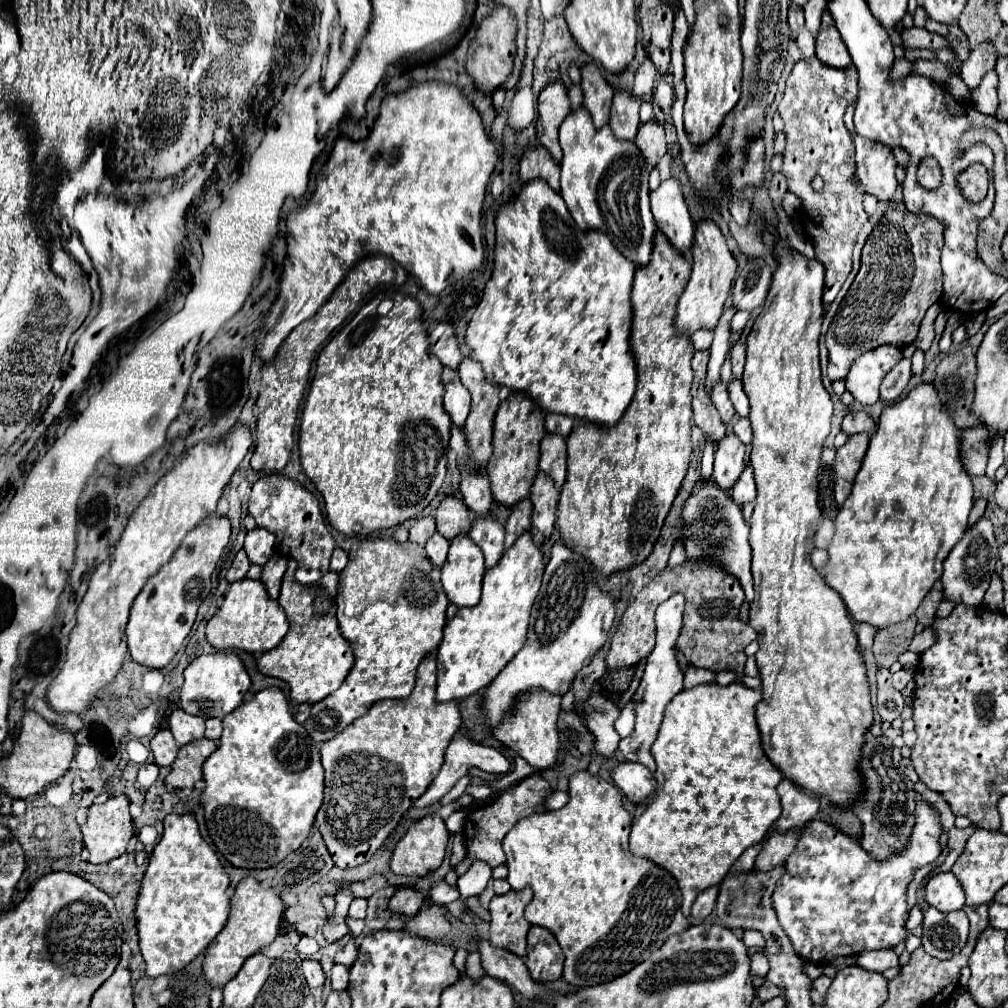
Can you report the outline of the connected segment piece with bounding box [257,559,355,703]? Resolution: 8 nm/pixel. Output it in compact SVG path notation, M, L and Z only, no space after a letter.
M289 559L287 571L281 585L279 605L289 619L289 631L277 649L259 655L257 669L263 675L277 677L289 685L293 703L319 703L325 695L331 695L347 677L353 667L353 651L349 641L341 635L335 619L335 595L337 595L337 573L329 571L315 585L299 585L295 581L297 561Z

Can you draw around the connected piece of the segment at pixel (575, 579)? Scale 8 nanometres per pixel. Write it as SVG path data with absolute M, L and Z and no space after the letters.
M563 543L553 545L551 559L545 567L543 585L531 609L527 641L517 657L513 657L513 661L493 679L493 685L485 689L481 707L485 713L485 723L491 731L513 713L513 705L521 693L543 689L551 695L563 697L569 691L575 675L589 665L593 655L605 645L609 627L615 619L615 601L599 591L591 571L591 565Z

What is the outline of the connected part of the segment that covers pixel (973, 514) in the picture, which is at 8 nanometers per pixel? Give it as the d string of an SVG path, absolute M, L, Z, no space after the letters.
M980 498L975 499L973 507L969 515L969 522L967 530L972 528L972 526L984 515L987 504L980 504Z

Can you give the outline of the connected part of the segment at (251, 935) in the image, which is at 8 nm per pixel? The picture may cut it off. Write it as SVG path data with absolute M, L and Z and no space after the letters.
M245 877L231 897L231 911L225 929L213 939L213 943L205 949L203 975L211 987L223 987L229 983L247 957L255 955L259 949L267 947L279 935L279 925L283 919L285 905L281 897L273 889L263 889L259 881L253 877Z

